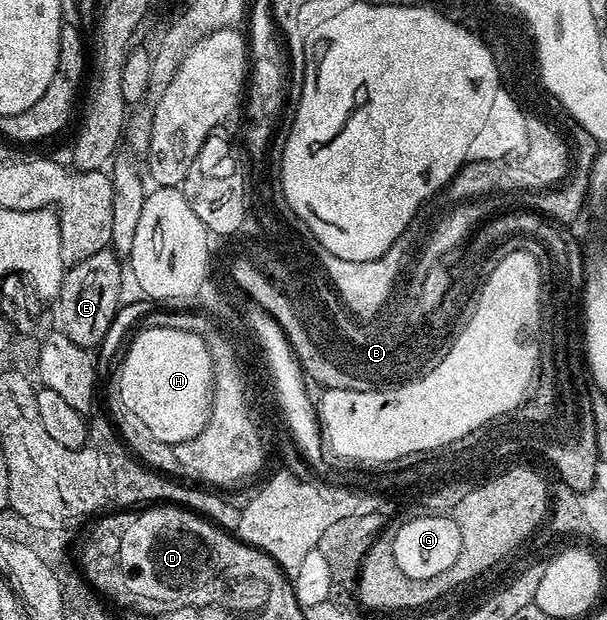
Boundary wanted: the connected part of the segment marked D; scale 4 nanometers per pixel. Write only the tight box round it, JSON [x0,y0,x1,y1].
[80,506,274,604]

